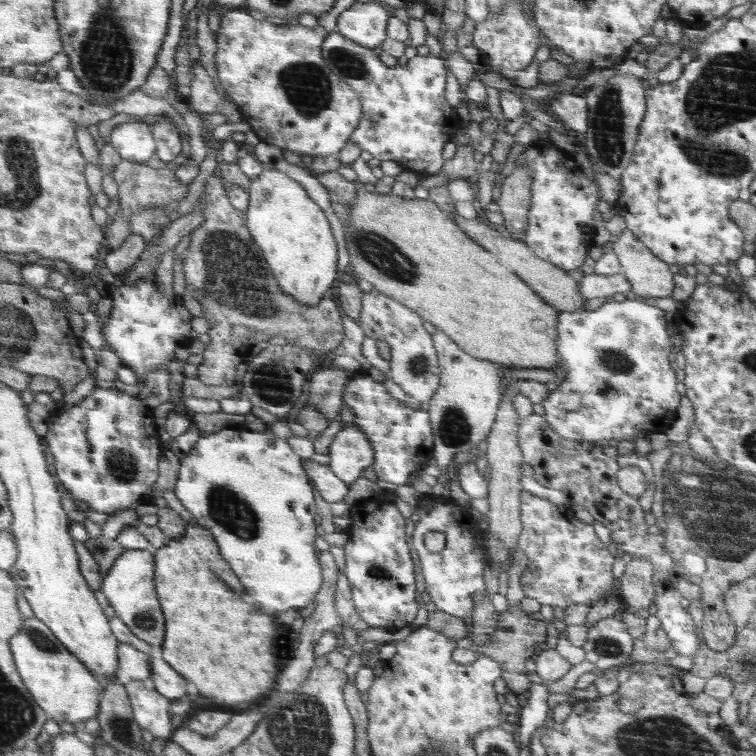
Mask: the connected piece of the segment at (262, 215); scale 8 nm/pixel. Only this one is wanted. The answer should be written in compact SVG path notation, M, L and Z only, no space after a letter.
M264 169L247 188L249 205L247 226L278 278L282 291L297 302L314 306L336 280L338 246L330 232L330 224L310 195L289 176L277 170Z

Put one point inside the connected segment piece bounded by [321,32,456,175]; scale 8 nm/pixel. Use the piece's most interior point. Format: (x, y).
(413, 122)

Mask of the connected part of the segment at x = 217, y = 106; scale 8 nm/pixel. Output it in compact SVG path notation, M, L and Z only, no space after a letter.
M199 60L194 66L194 75L192 105L196 112L204 113L206 116L213 112L222 112L228 122L236 123L243 120L244 115L238 110L236 103L231 103L218 95L212 77Z

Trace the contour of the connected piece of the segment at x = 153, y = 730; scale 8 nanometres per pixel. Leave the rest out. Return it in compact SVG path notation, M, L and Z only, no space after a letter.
M127 680L126 685L140 726L155 738L164 739L166 743L172 741L177 729L172 725L173 715L170 712L173 700L161 694L152 682Z

